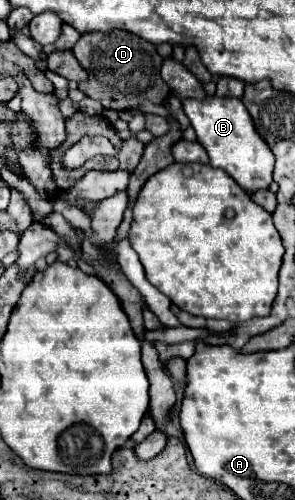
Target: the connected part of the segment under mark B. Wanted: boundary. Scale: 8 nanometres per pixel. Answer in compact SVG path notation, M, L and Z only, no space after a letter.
M206 97L206 99L184 99L182 109L190 119L198 143L206 149L212 167L224 169L240 187L246 191L268 189L272 183L274 155L266 141L258 135L254 121L244 107L242 99L236 97Z

